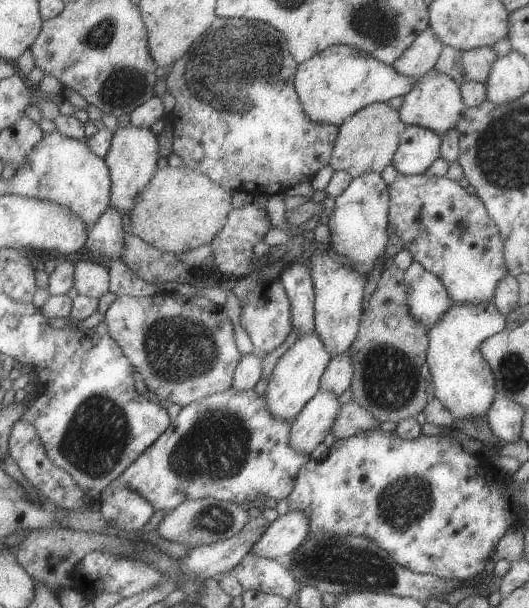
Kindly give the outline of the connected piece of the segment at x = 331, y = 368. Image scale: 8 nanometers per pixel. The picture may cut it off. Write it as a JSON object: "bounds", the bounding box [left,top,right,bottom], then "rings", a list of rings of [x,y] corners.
{"bounds":[319,352,354,396],"rings":[[[343,352],[339,356],[333,356],[321,376],[319,391],[333,392],[335,396],[343,394],[350,389],[354,372],[351,354]]]}

